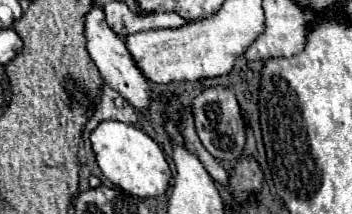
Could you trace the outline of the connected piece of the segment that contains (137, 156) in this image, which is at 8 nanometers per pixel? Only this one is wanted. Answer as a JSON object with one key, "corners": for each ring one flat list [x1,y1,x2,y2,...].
{"corners":[[100,122,90,134,90,142,102,174,118,188,140,198,156,198,166,192,172,172,162,148,146,132,124,122]]}

